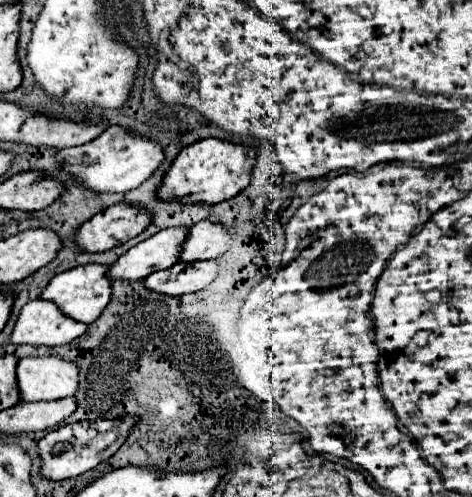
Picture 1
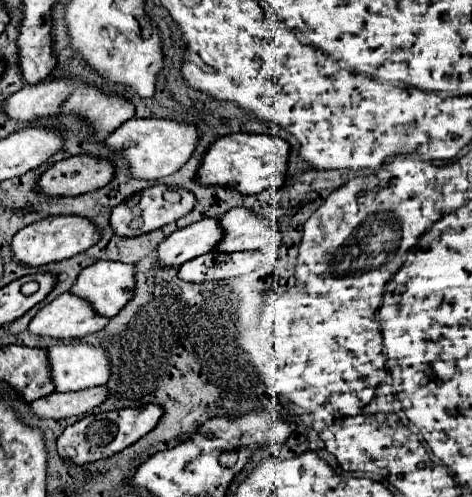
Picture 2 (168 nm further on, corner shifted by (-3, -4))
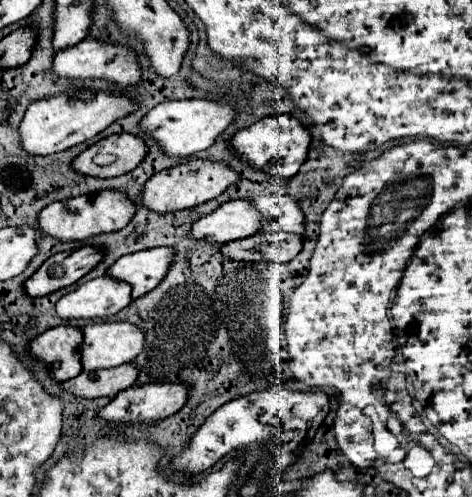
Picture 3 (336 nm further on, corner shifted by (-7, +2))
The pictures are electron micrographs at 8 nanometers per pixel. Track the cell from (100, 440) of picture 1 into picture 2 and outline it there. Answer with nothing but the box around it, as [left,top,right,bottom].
[56,404,162,466]

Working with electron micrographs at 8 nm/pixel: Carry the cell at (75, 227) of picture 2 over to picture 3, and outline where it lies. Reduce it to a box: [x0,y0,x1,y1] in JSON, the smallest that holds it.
[40,190,136,240]

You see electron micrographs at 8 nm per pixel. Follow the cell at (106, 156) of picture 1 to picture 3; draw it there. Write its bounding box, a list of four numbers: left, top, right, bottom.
[142,98,236,156]

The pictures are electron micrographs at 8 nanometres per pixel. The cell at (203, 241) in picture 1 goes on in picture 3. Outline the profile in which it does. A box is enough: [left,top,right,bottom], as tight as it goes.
[252,196,306,232]

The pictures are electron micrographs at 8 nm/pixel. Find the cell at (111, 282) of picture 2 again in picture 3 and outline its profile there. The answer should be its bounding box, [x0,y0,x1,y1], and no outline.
[108,248,174,298]

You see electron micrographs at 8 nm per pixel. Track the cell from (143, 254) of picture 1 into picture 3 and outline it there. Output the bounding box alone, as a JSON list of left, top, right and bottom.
[190,200,264,244]

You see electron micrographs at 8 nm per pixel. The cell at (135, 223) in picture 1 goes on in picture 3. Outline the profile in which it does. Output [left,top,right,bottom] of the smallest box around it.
[142,158,240,214]

